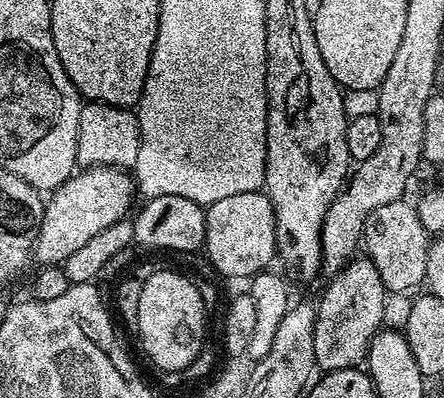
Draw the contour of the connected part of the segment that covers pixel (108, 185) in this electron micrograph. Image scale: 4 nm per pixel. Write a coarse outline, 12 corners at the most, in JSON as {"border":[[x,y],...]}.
{"border":[[91,166],[49,194],[33,260],[62,265],[123,220],[125,169]]}

